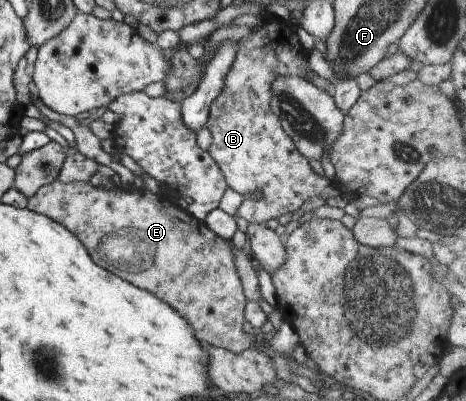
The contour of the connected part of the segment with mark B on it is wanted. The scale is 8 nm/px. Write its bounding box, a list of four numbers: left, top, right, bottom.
[205,16,335,225]

